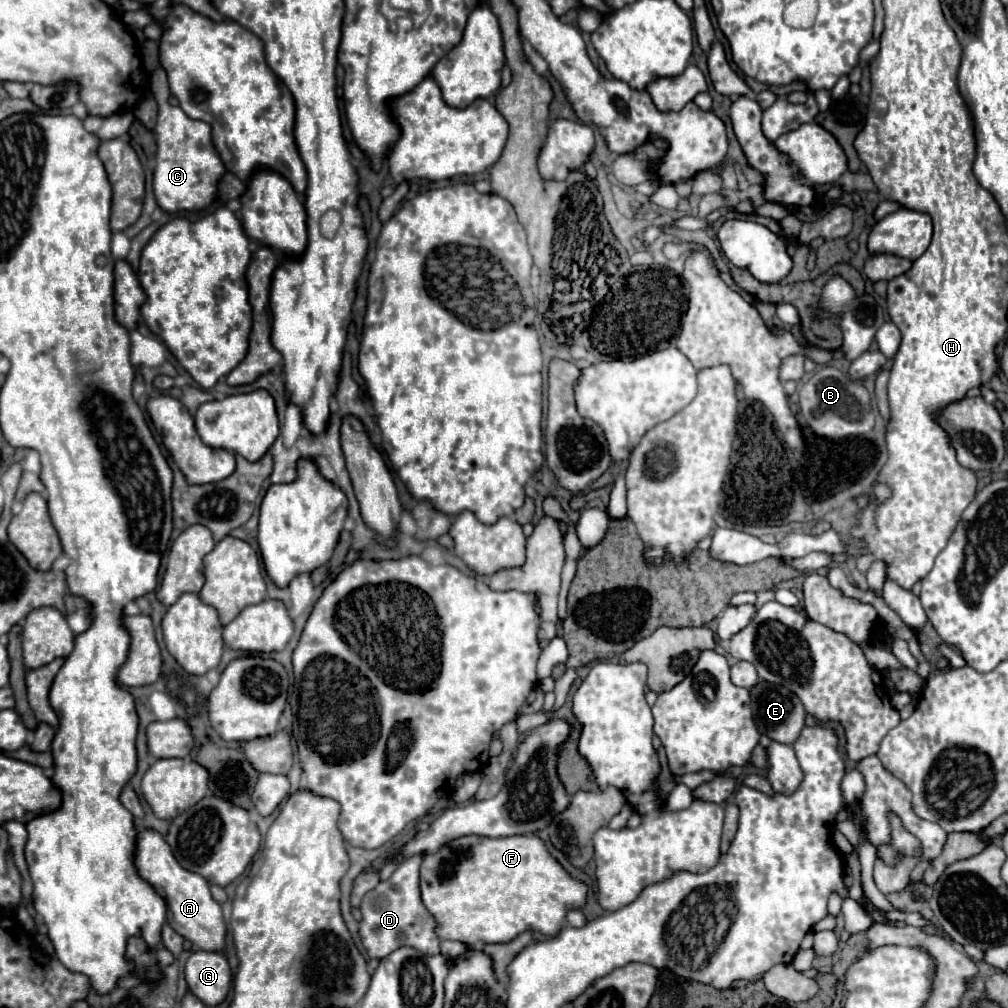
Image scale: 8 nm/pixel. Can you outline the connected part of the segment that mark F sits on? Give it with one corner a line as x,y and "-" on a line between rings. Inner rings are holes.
470,834
444,844
434,854
424,856
420,868
420,890
424,904
432,910
432,914
436,914
436,922
440,922
440,930
436,930
440,938
474,946
480,942
504,944
526,930
536,930
550,938
558,936
566,922
566,914
586,906
588,884
572,878
538,836
486,838

